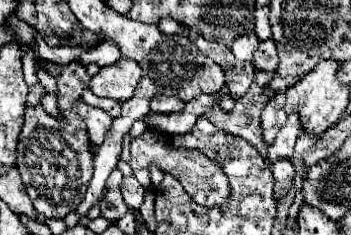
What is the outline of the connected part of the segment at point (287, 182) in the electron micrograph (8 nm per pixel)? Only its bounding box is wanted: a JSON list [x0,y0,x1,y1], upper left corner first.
[271,159,295,199]

